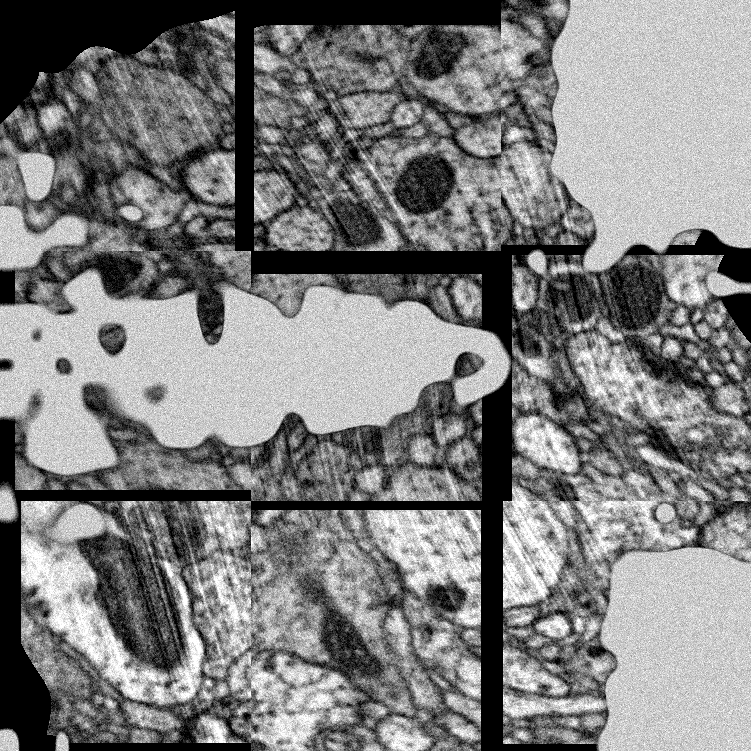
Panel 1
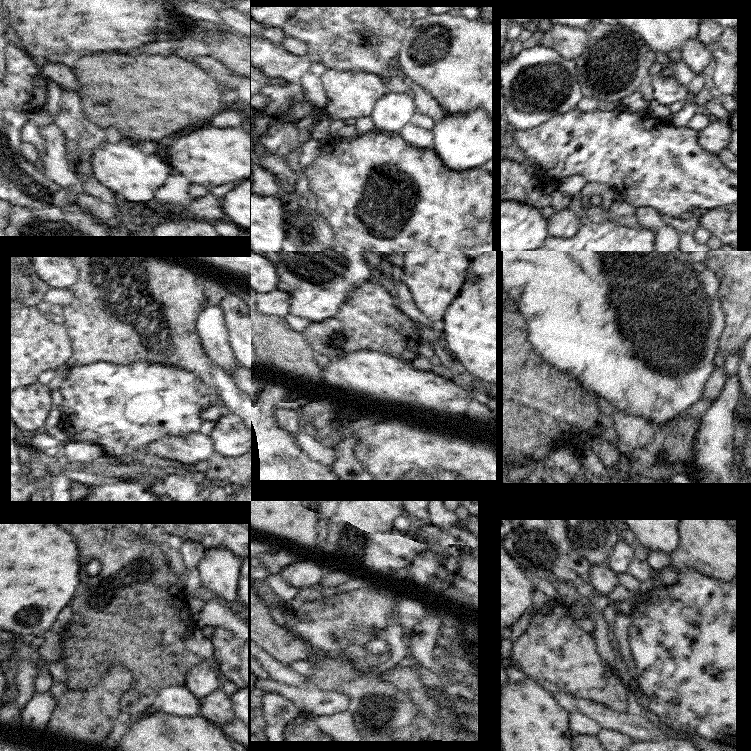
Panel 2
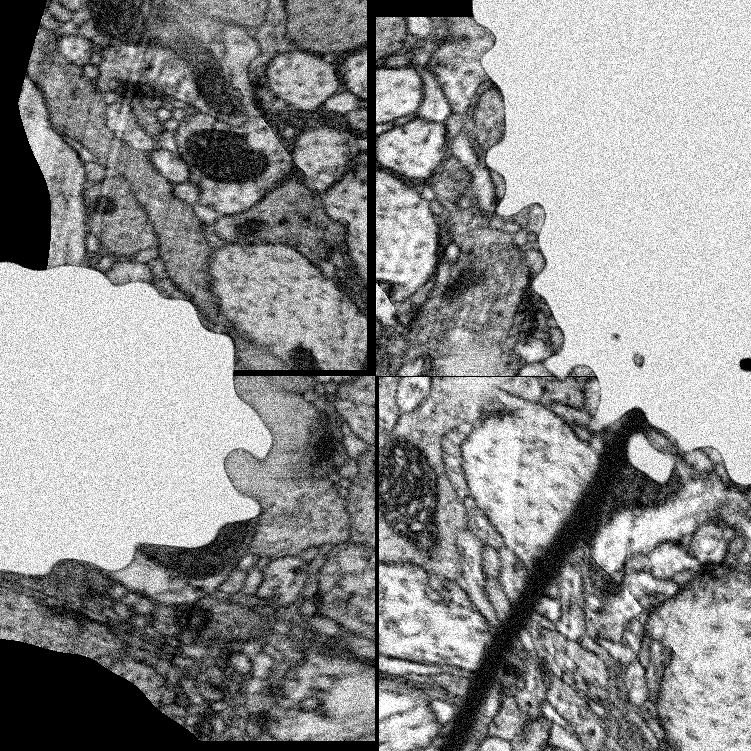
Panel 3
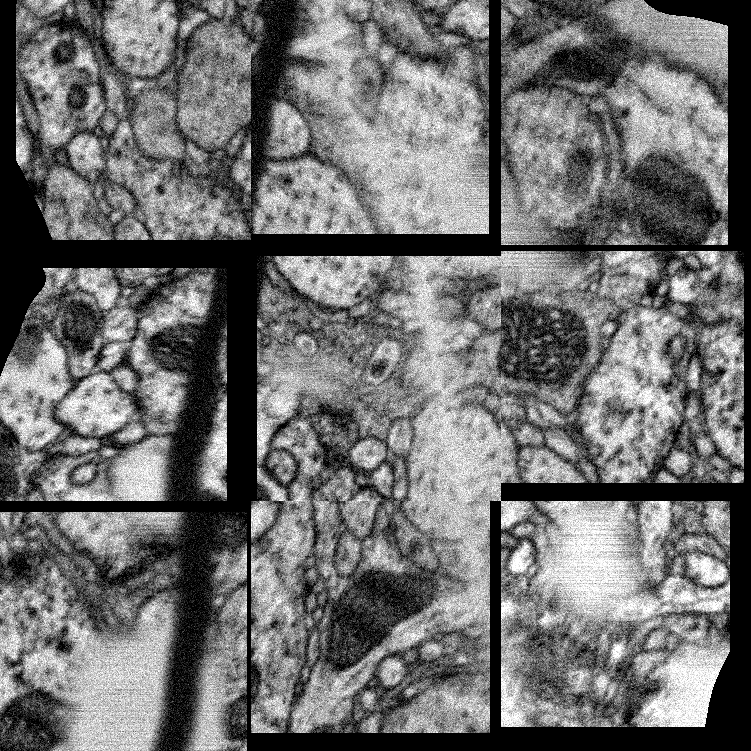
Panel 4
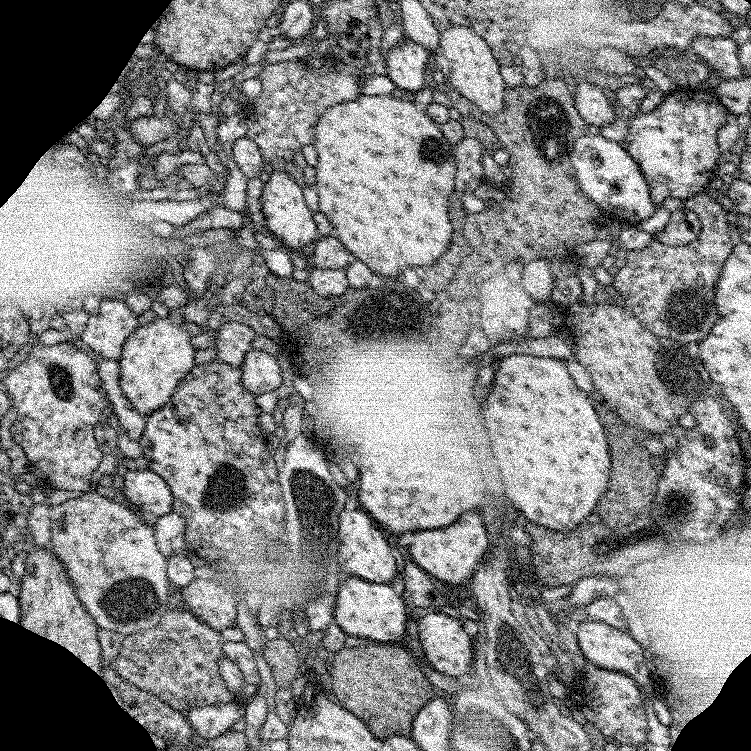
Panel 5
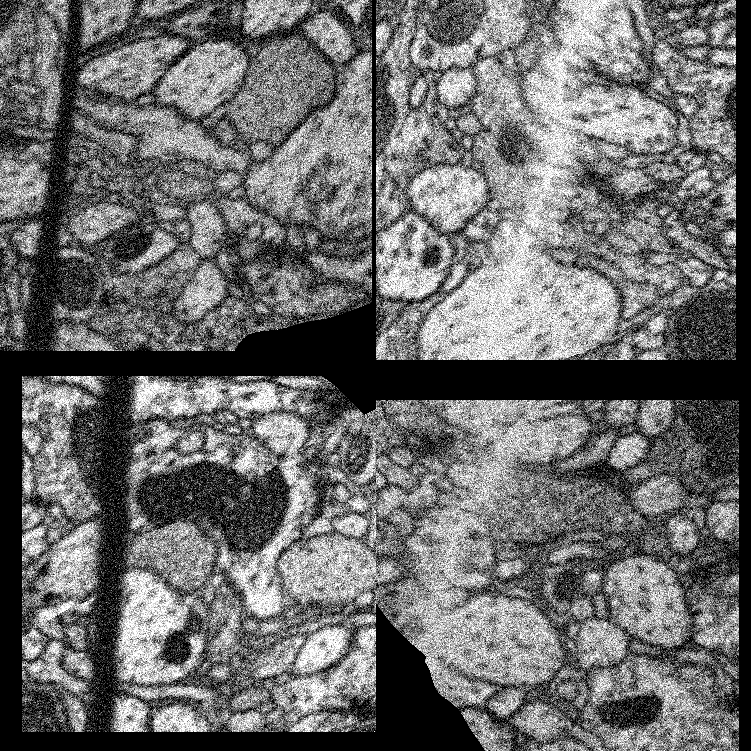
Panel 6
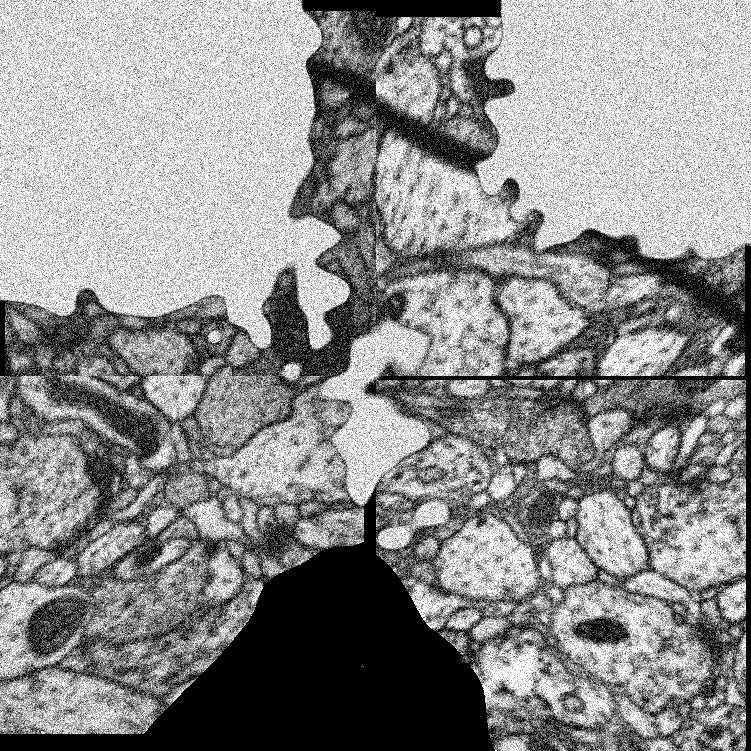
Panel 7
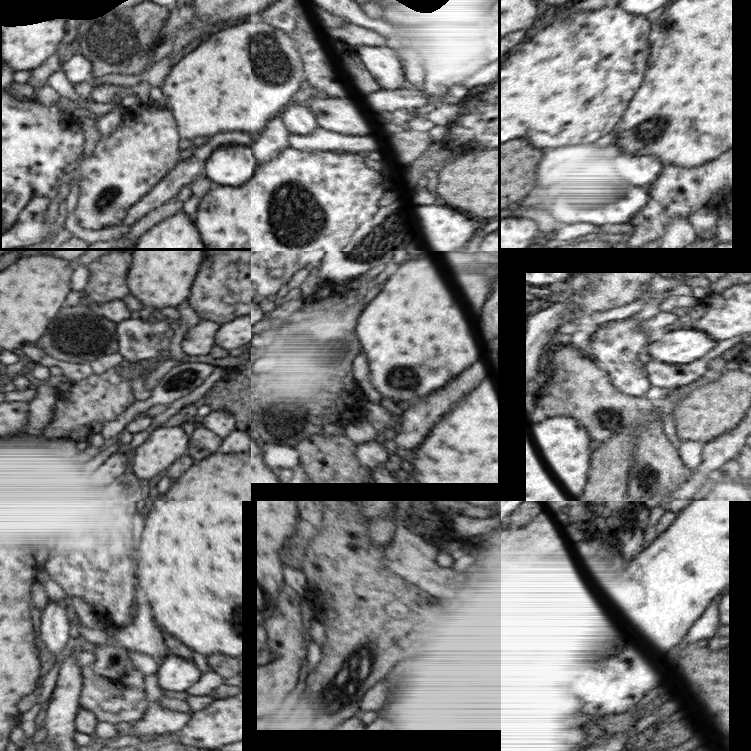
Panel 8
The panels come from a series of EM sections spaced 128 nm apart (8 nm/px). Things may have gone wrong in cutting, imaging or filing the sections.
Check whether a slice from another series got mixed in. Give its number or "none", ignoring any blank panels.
none

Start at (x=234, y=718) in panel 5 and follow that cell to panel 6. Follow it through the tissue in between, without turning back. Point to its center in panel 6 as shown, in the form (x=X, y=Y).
(x=208, y=288)

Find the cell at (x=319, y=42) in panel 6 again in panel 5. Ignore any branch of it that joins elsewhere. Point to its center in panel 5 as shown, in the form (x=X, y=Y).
(x=431, y=728)

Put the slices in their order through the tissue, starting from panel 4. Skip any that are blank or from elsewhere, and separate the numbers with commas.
4, 3, 2, 1, 8, 5, 7, 6

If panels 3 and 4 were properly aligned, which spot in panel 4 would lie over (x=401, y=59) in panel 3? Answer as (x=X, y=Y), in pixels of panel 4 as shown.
(x=229, y=160)

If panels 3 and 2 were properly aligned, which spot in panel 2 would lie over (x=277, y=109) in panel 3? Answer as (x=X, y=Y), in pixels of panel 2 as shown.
(x=113, y=202)

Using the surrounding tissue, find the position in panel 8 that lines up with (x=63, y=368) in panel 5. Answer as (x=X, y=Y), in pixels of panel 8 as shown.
(x=91, y=217)

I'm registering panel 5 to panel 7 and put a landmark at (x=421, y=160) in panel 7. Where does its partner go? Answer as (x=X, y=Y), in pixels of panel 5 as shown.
(x=531, y=401)

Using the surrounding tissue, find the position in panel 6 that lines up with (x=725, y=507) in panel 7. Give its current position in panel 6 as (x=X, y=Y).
(x=40, y=153)

